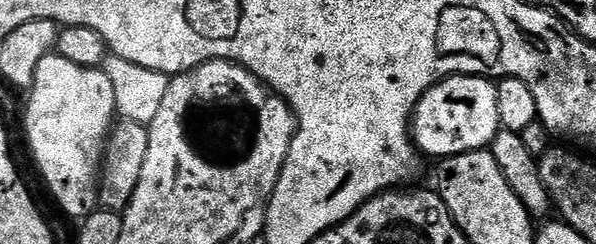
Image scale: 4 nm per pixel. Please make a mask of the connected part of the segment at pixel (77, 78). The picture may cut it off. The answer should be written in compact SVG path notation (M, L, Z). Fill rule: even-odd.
M52 53L41 57L35 86L30 88L28 95L31 96L27 99L27 143L35 154L35 163L60 209L67 215L86 217L97 207L97 184L101 179L105 144L117 119L113 81L109 81L106 71L98 67L73 65L73 61L65 61L65 57Z

